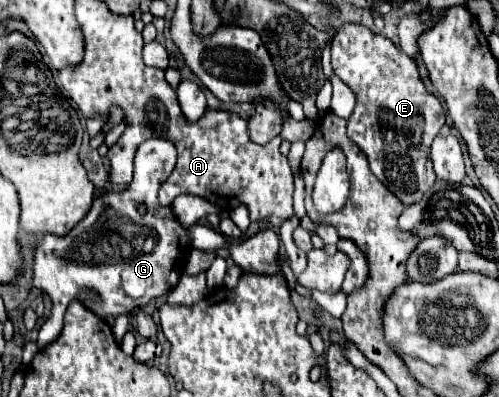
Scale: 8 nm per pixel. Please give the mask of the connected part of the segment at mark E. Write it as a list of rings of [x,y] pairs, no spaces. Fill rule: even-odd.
[[[346,23],[338,29],[332,41],[332,69],[356,95],[356,107],[348,121],[348,137],[368,155],[374,175],[402,201],[402,205],[414,205],[434,185],[436,175],[428,153],[434,137],[444,125],[442,103],[436,95],[426,91],[412,57],[404,55],[390,39],[372,33],[360,23]]]

